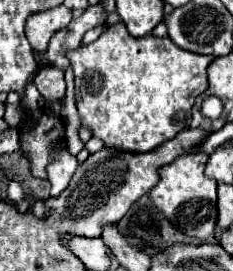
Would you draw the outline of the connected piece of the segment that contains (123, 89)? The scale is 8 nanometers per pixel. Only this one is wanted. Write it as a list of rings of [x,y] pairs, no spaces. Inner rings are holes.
[[[119,21],[109,25],[97,41],[69,51],[67,59],[71,61],[75,75],[75,105],[81,117],[81,125],[87,127],[93,137],[101,139],[105,147],[115,147],[131,153],[147,153],[189,127],[193,101],[207,89],[207,67],[215,57],[183,51],[175,47],[175,43],[171,43],[167,37],[159,39],[145,35],[135,39],[127,35],[127,29]]]

